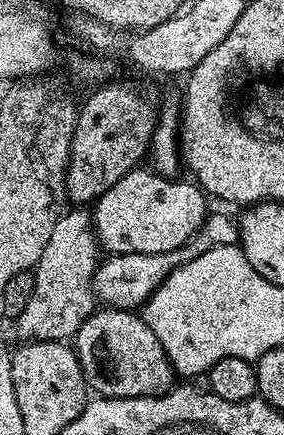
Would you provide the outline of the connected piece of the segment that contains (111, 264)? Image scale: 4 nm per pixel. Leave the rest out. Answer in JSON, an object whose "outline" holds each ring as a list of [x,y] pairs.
{"outline":[[[210,211],[201,228],[183,246],[173,251],[157,254],[135,254],[133,252],[116,253],[106,257],[94,272],[94,295],[106,305],[126,310],[135,310],[142,307],[149,296],[162,282],[177,269],[185,265],[200,254],[219,245],[238,245],[240,243],[240,225],[225,212]]]}

